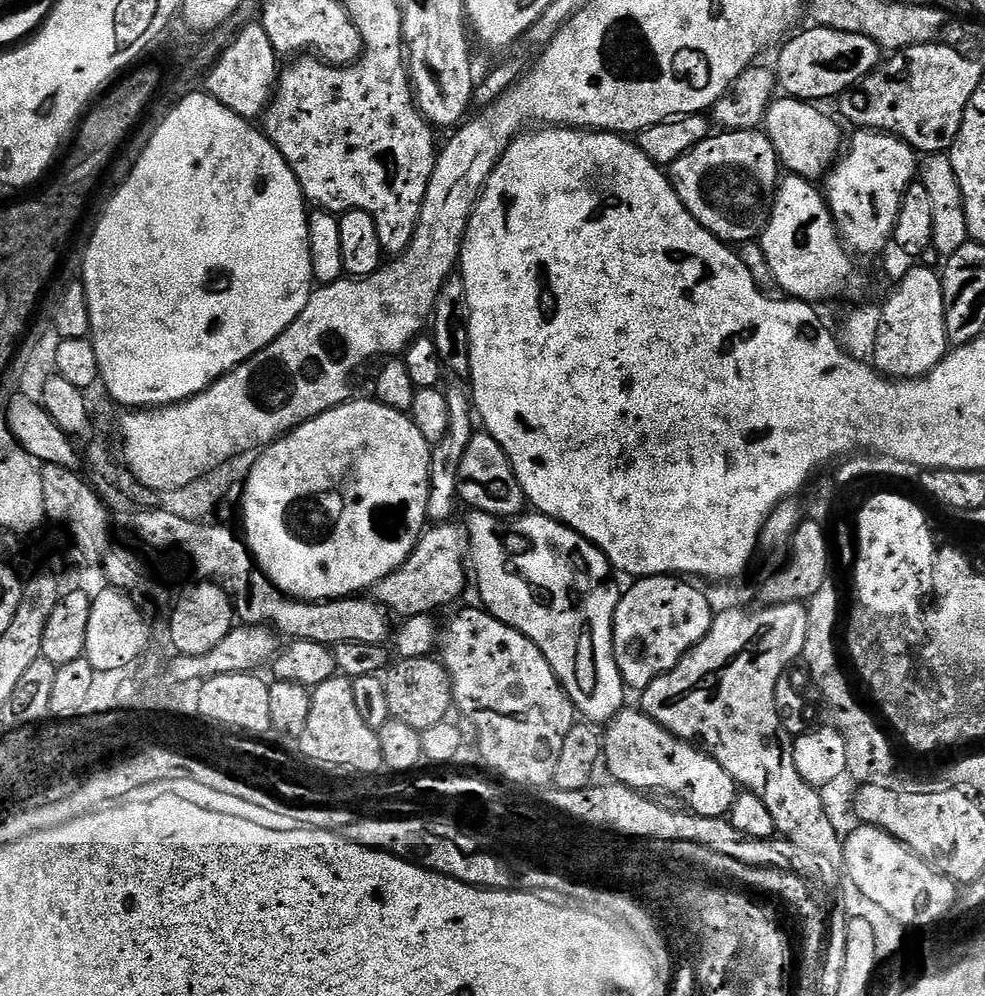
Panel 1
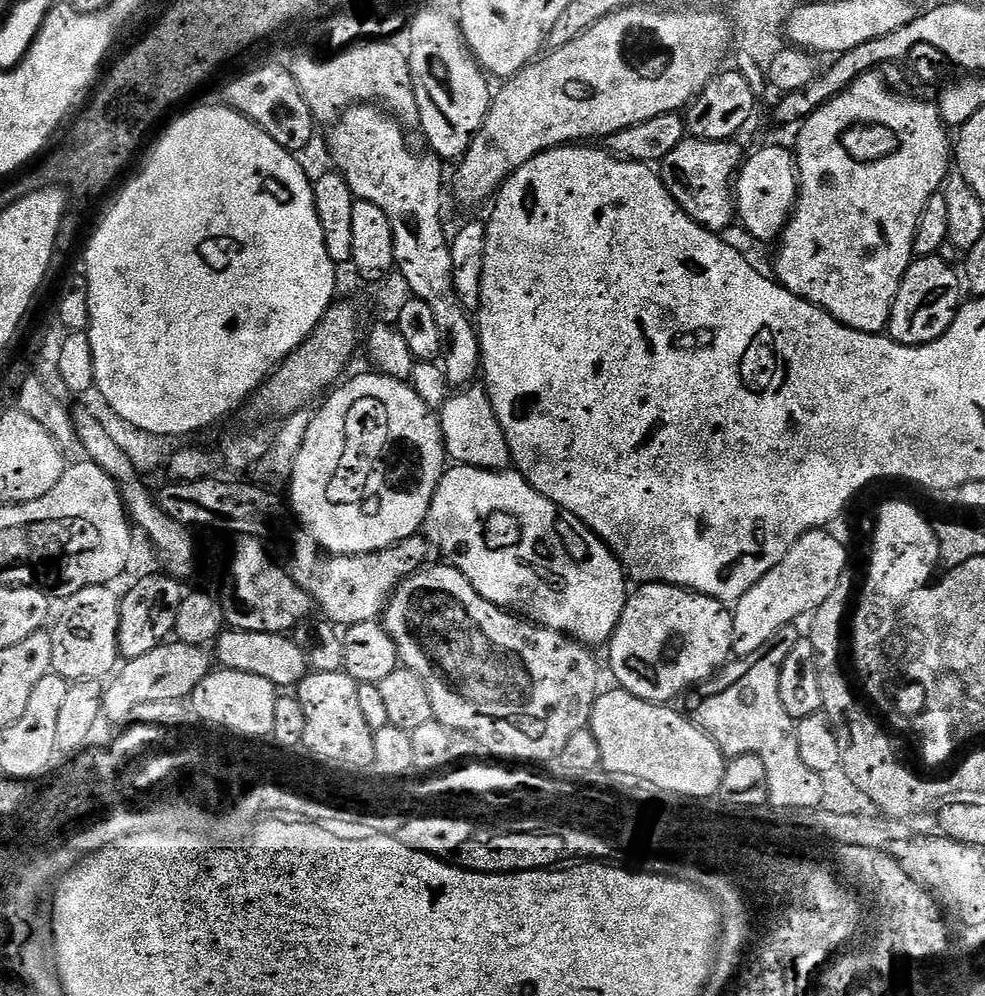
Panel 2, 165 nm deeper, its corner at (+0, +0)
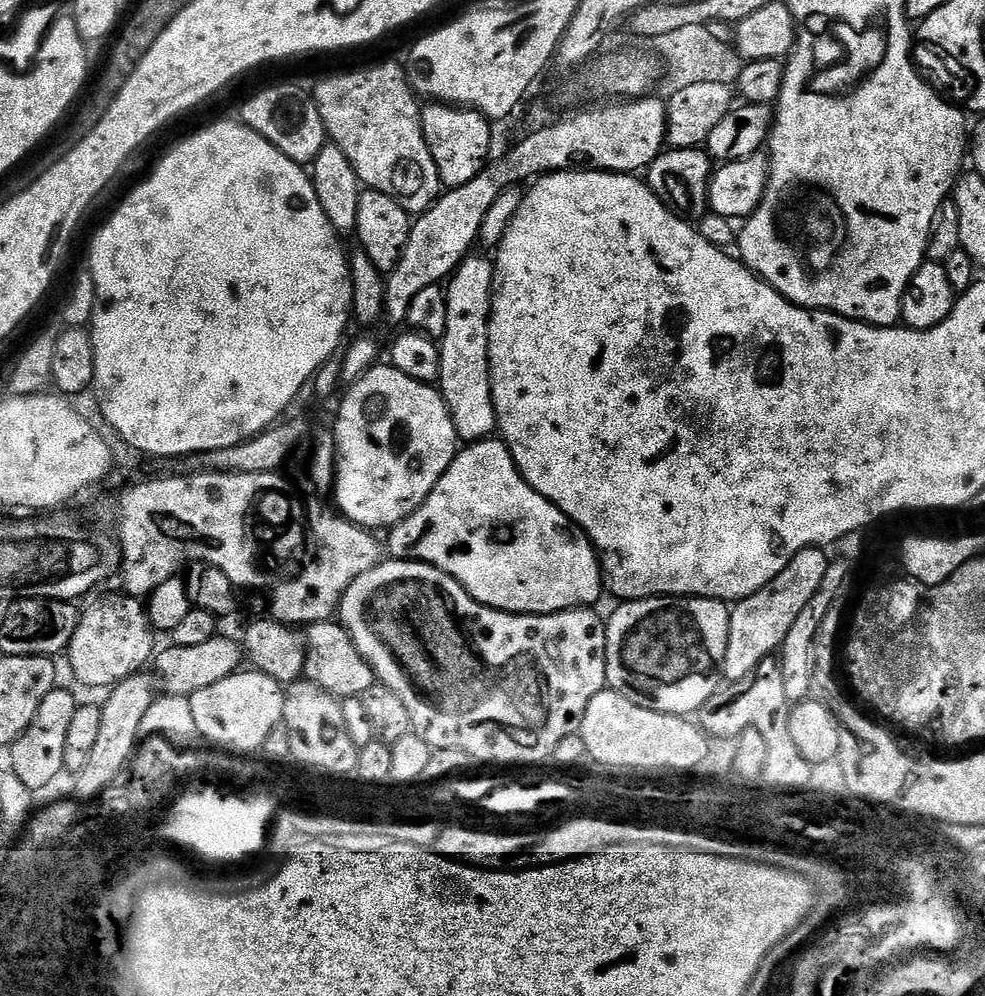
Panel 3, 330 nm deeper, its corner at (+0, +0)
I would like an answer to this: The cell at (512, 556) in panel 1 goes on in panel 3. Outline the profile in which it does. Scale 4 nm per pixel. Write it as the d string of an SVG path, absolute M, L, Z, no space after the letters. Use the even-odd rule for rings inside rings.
M500 438L477 440L461 447L450 462L448 469L442 474L442 478L434 486L432 493L426 498L426 502L422 502L422 506L414 510L414 514L392 525L387 536L386 552L391 559L418 560L421 564L441 568L445 574L453 576L478 603L488 608L497 608L500 612L519 612L522 616L545 616L551 612L565 612L571 608L586 608L595 605L595 600L600 596L600 588L602 592L602 565L596 547L593 546L587 534L567 514L526 483L512 460L510 450Z

